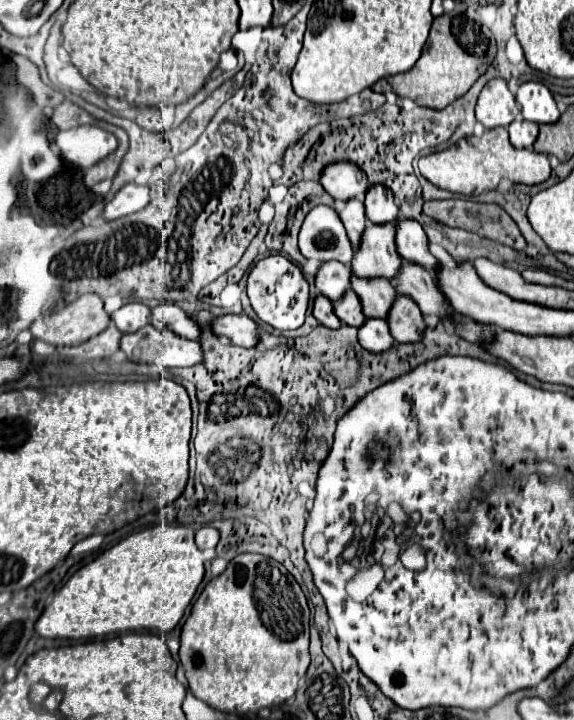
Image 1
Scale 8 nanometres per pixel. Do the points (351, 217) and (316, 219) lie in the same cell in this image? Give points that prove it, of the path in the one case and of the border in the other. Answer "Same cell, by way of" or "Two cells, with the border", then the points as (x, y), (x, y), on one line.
Two cells, with the border (339, 212), (340, 219), (342, 220), (345, 230), (347, 231), (348, 237), (350, 238), (353, 250), (355, 250)

